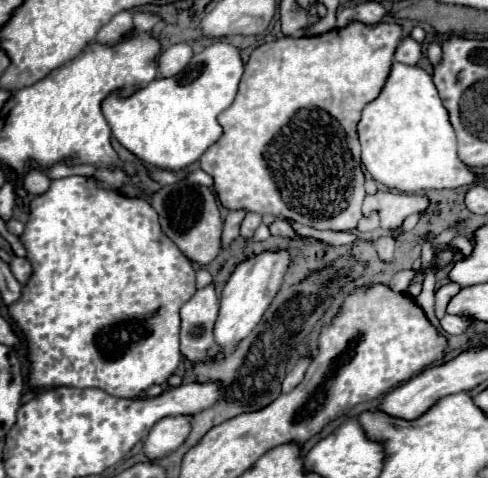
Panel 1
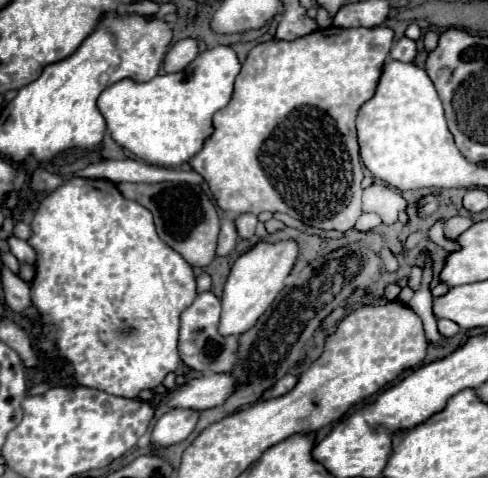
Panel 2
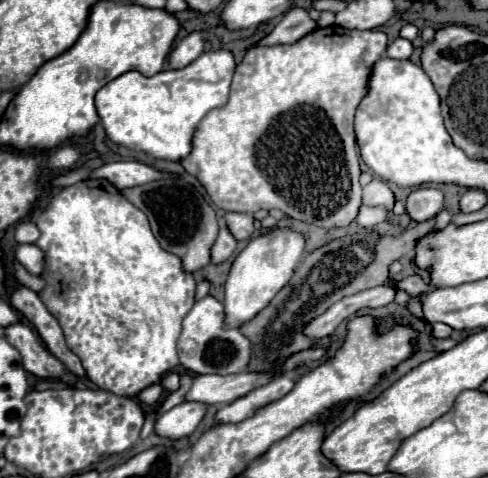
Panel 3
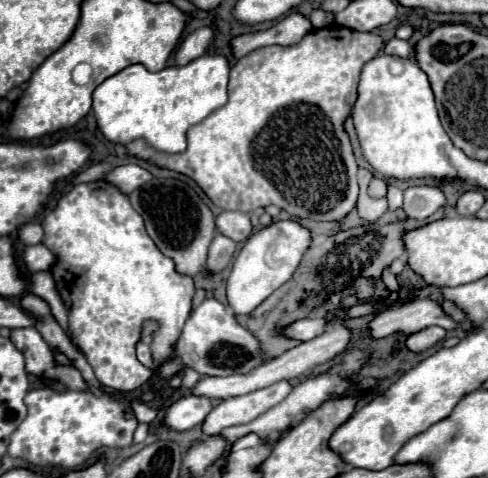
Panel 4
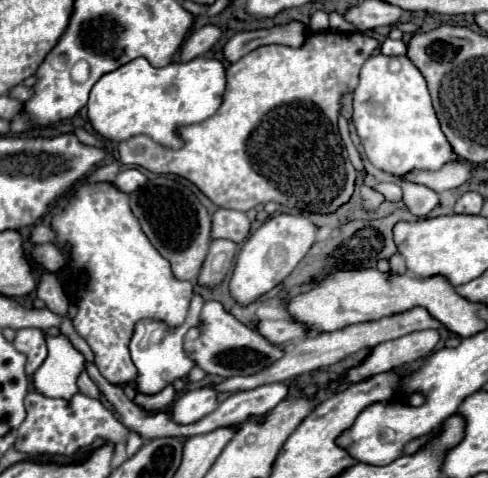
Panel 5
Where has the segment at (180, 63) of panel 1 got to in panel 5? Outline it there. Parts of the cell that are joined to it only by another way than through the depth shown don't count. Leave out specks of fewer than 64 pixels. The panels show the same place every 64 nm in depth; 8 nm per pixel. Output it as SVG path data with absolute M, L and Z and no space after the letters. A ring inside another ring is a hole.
M208 24L208 26L198 28L182 44L182 62L188 62L188 60L192 60L196 56L206 54L220 38L222 38L222 28L220 26Z

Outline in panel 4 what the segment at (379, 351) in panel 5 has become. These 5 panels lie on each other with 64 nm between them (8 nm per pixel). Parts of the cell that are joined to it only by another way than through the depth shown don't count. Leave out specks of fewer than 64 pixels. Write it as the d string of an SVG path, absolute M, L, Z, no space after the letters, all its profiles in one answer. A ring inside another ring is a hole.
M432 326L432 328L424 328L416 334L410 334L406 336L404 340L404 348L414 352L414 354L420 354L420 352L426 352L430 350L434 344L438 344L440 340L444 340L446 336L446 330L444 328L438 328L438 326Z

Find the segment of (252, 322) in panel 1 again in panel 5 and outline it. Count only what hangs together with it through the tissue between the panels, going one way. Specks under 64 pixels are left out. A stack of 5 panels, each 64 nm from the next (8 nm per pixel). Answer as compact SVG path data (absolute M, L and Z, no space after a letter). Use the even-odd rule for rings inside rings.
M276 214L268 218L242 246L234 274L230 278L230 292L236 302L250 304L258 296L272 290L276 284L280 284L294 268L296 264L306 256L306 252L316 242L318 226L306 216L306 214Z

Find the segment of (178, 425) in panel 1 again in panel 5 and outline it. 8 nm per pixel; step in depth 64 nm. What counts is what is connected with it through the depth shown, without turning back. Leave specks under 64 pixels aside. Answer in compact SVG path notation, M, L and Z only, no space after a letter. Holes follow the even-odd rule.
M202 386L202 388L186 390L174 402L172 418L180 424L190 424L216 410L216 404L218 404L218 392L212 392L212 388Z

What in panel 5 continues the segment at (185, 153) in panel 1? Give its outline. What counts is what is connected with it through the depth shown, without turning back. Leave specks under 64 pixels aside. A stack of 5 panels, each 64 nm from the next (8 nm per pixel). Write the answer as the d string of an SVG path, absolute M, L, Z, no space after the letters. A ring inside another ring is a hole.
M140 56L104 74L92 86L86 104L88 120L106 140L122 142L130 136L146 134L164 146L180 148L182 140L176 134L176 126L210 118L222 104L224 86L224 66L214 58L194 58L190 62L172 62L164 68L152 68L152 64Z

